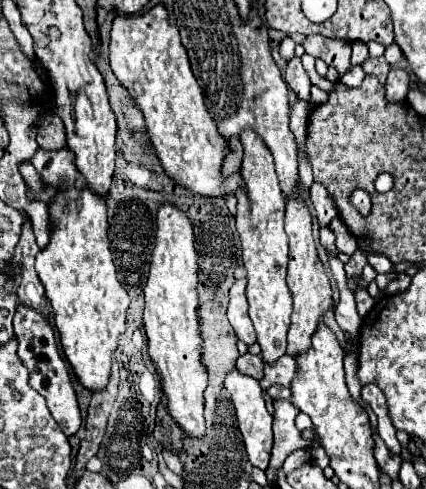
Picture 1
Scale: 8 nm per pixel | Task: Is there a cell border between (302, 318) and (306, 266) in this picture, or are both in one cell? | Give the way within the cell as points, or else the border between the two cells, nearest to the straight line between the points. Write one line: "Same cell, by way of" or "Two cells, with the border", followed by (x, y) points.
Same cell, by way of (306, 292)

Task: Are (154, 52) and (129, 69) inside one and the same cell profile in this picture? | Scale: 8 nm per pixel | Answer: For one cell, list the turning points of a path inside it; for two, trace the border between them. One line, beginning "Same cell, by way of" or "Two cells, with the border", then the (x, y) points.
Same cell, by way of (136, 62)

